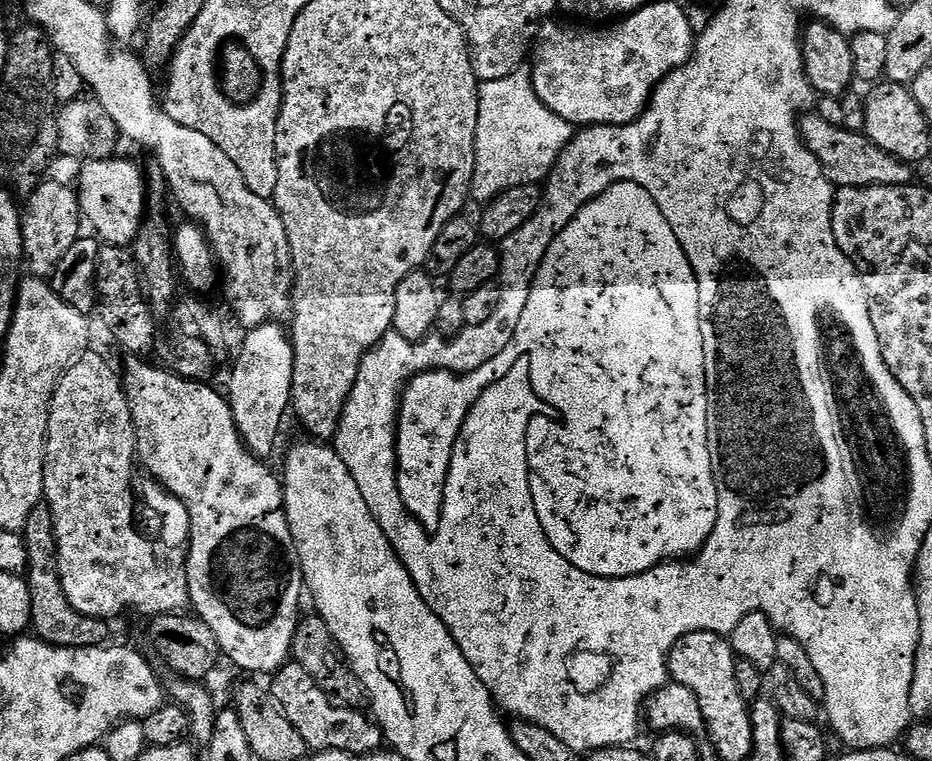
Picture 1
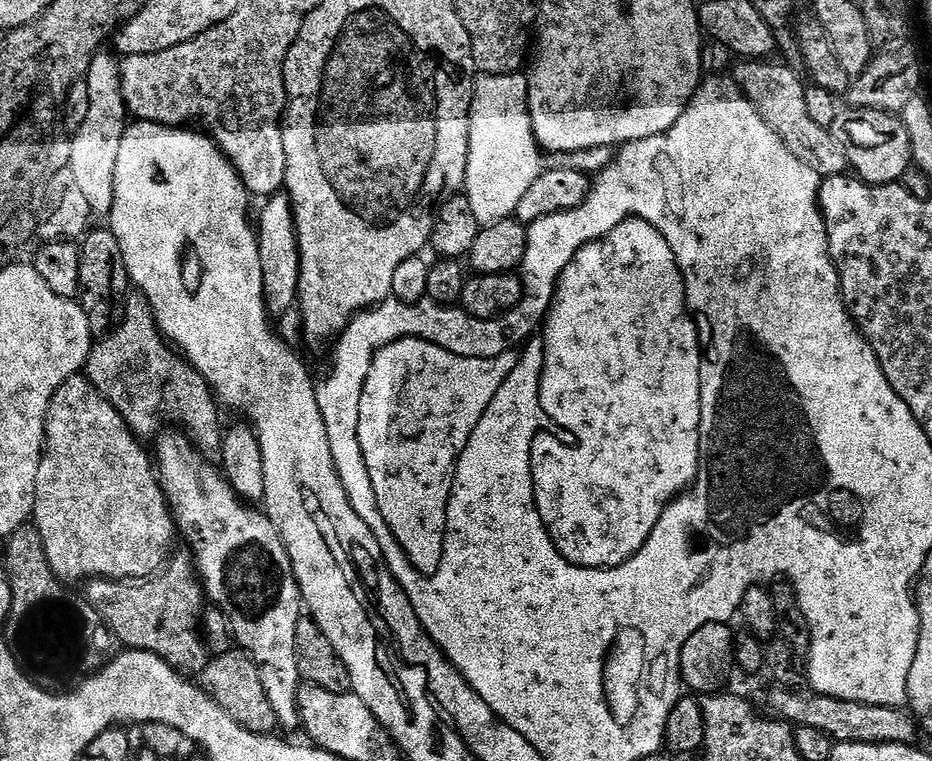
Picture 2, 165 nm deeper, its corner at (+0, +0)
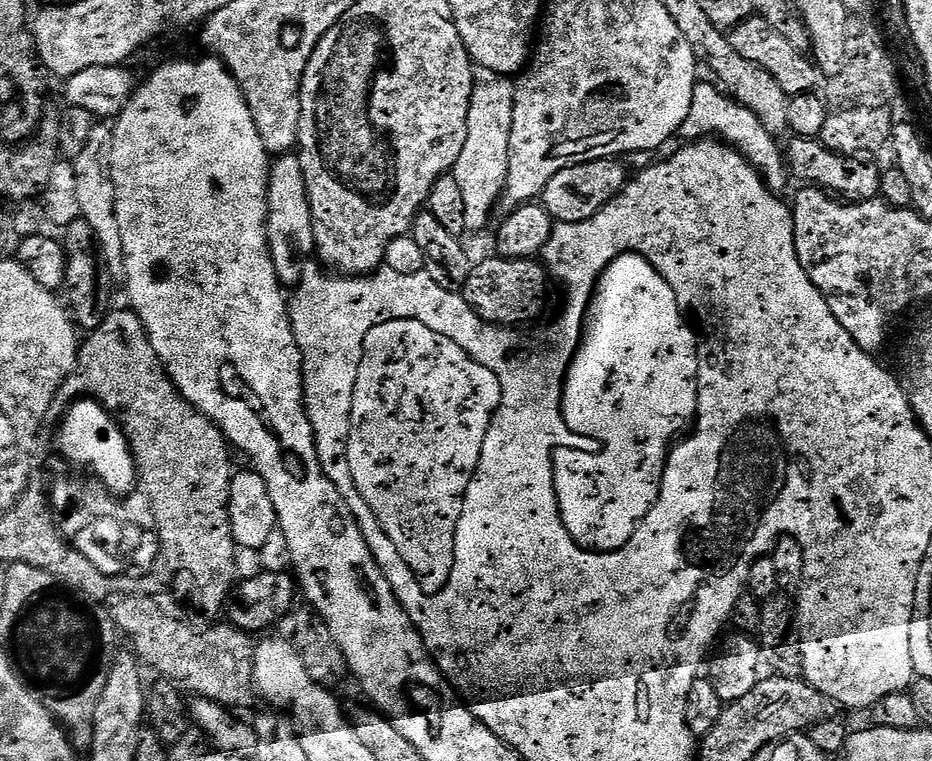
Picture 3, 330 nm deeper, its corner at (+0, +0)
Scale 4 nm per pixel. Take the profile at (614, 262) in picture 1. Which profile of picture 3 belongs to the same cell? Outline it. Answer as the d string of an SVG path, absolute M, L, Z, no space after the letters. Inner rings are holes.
M623 252L621 256L614 258L614 262L610 262L610 266L606 266L606 270L596 281L590 301L592 301L592 305L589 306L588 316L586 312L586 319L582 324L584 341L581 342L580 349L575 349L572 362L568 366L568 376L564 379L564 397L560 400L560 411L563 413L563 423L565 425L568 423L569 430L578 439L589 440L590 443L597 444L600 449L597 452L586 452L582 448L574 450L572 448L560 449L559 447L554 454L553 476L557 493L568 492L568 508L566 504L564 522L566 530L573 534L579 533L579 528L584 532L592 532L588 536L587 544L591 551L617 552L622 546L626 546L626 542L630 542L636 525L640 523L642 518L646 518L646 514L652 508L652 503L656 500L660 475L664 473L664 462L668 458L674 441L681 435L679 432L687 424L689 427L696 419L696 375L698 374L696 345L698 336L693 329L691 332L684 325L683 318L685 319L685 317L682 315L680 303L674 298L674 290L670 290L666 278L662 278L662 274L658 274L658 270L654 270L654 266L650 266L650 262L646 262L646 258L642 258L636 252Z

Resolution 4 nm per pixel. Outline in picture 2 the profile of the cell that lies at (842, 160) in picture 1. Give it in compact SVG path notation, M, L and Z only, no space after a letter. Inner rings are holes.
M740 62L734 73L736 83L756 108L757 114L763 118L766 126L770 126L770 130L774 130L774 134L778 134L778 138L782 138L782 142L786 142L790 154L810 166L810 170L814 170L821 178L845 175L849 171L846 154L831 131L818 126L807 113L807 87L805 82L800 81L797 69L784 62L768 63L772 62Z

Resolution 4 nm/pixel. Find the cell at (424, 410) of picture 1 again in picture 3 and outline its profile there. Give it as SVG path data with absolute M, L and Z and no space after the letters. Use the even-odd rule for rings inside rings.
M420 322L383 323L376 331L371 331L367 339L367 351L364 351L363 367L360 368L360 384L356 384L356 432L352 432L352 476L356 476L356 484L360 484L360 492L368 496L368 504L376 508L376 516L384 520L384 528L388 528L388 536L396 542L396 548L404 555L404 560L419 573L424 580L424 588L438 588L448 573L449 549L451 547L451 530L453 507L456 492L464 488L464 472L468 472L468 452L472 452L472 412L488 412L492 398L486 394L494 385L492 371L486 366L478 366L462 349L454 346L446 338L434 334L432 330L421 327Z

